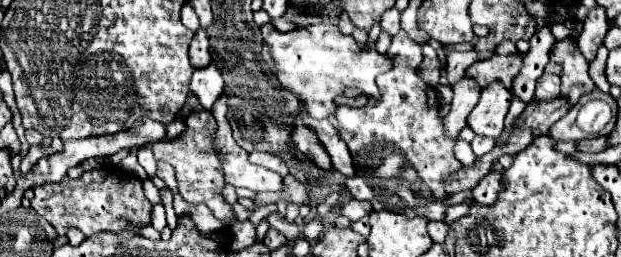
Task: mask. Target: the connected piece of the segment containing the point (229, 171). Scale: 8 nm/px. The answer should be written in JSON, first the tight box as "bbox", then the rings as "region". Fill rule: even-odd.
{"bbox":[212,94,282,192],"region":[[[224,94],[216,100],[216,104],[212,108],[212,116],[216,118],[216,124],[218,124],[214,146],[224,162],[224,166],[222,166],[224,180],[234,188],[248,188],[248,190],[256,190],[256,192],[282,190],[282,176],[278,176],[276,172],[272,172],[268,168],[252,164],[248,160],[248,152],[242,150],[234,142],[232,128],[226,118],[226,110],[228,110],[226,104],[228,104],[228,98]]]}

